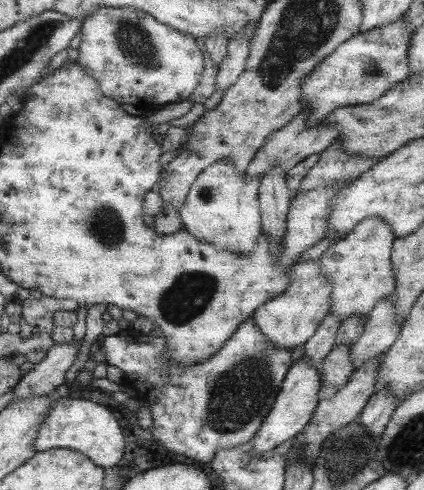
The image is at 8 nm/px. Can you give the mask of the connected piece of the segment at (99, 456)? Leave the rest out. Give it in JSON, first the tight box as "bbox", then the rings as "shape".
{"bbox":[37,394,126,467],"shape":[[[62,394],[50,408],[50,414],[38,438],[37,448],[40,452],[54,448],[74,449],[86,456],[90,455],[89,458],[94,459],[98,467],[114,467],[122,459],[124,445],[126,443],[122,429],[105,406],[84,399],[71,399]]]}

